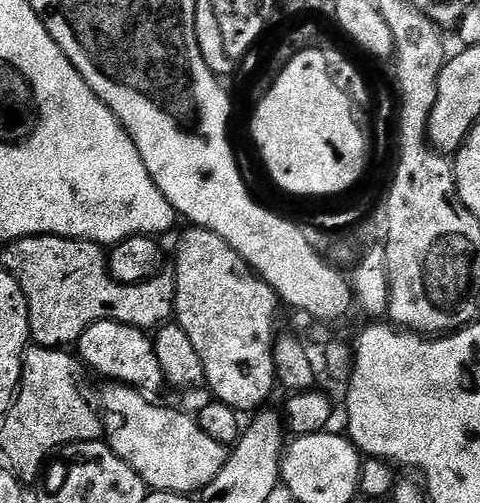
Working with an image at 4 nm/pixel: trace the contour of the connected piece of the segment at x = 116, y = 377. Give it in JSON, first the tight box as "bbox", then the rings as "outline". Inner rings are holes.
{"bbox":[76,321,164,399],"outline":[[[101,321],[82,332],[82,338],[76,342],[77,356],[82,356],[81,364],[99,373],[110,383],[125,385],[135,389],[143,397],[150,399],[164,389],[162,372],[156,359],[153,340],[143,330],[133,329],[131,325],[121,325],[115,321]]]}

